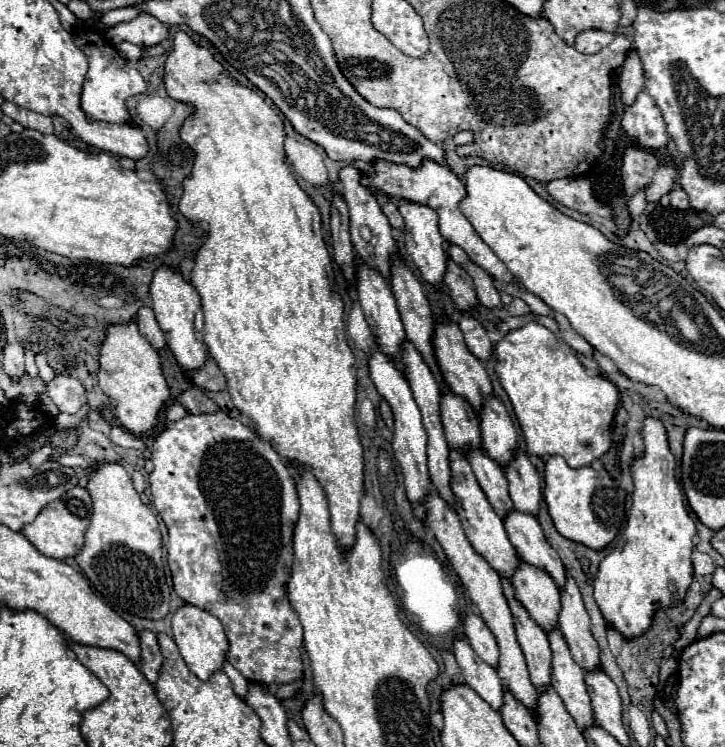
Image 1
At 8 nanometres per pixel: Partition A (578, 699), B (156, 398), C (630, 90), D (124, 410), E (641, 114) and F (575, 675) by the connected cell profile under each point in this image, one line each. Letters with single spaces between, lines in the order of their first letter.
A F
B D
C
E

